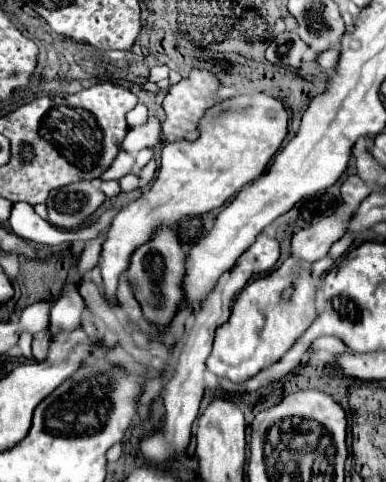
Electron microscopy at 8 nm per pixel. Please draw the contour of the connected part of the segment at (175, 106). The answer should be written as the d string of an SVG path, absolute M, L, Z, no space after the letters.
M193 69L193 73L173 85L163 99L163 133L167 139L189 137L195 139L197 121L203 117L205 109L215 105L217 101L211 93L219 87L217 79L211 71Z

